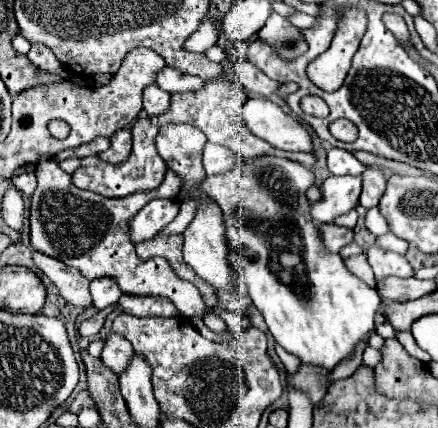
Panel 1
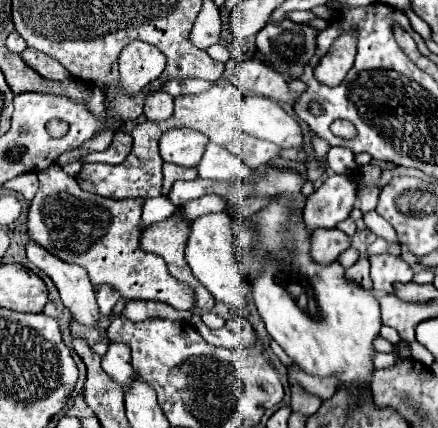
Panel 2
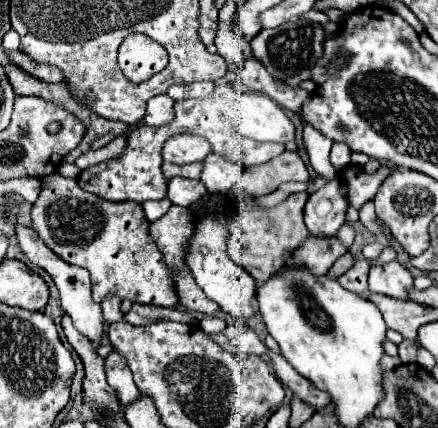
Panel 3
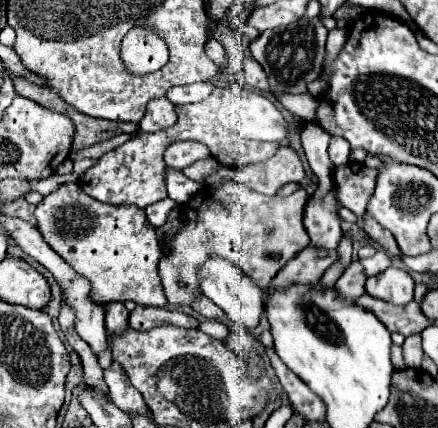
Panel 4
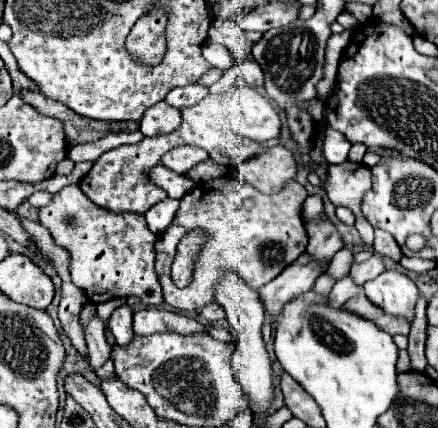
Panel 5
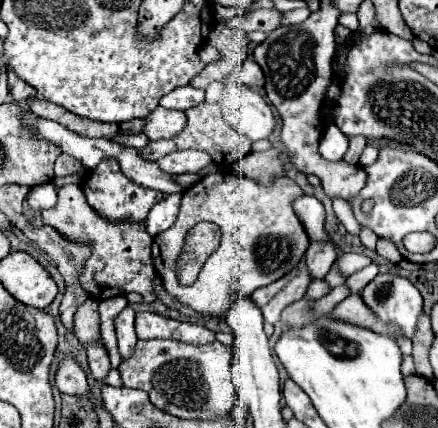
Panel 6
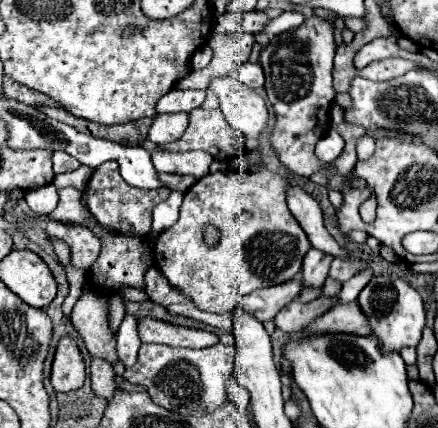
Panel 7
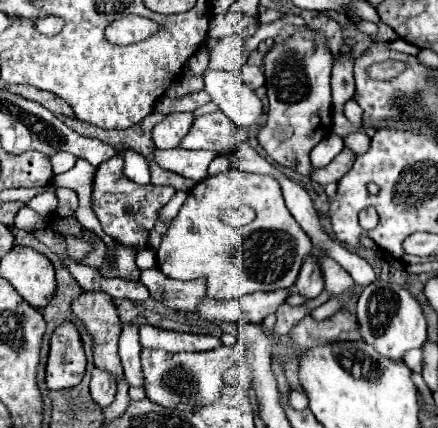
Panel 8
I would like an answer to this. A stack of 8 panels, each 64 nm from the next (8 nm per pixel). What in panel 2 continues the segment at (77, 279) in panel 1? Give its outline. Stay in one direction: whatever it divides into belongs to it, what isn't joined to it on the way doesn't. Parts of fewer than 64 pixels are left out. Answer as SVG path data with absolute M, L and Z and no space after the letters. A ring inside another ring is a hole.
M28 240L28 242L26 242L26 254L28 254L28 260L30 260L36 268L44 270L44 272L52 278L52 282L56 284L56 288L58 288L58 292L60 292L60 300L62 300L62 304L70 310L72 318L74 318L78 324L82 324L84 328L88 328L88 330L98 328L100 312L98 312L98 304L96 304L96 296L94 296L92 284L90 284L90 280L88 280L88 272L84 272L84 268L80 268L80 266L76 266L76 264L64 264L62 260L58 260L56 256L52 256L48 250L40 248L40 244L36 244L34 240Z

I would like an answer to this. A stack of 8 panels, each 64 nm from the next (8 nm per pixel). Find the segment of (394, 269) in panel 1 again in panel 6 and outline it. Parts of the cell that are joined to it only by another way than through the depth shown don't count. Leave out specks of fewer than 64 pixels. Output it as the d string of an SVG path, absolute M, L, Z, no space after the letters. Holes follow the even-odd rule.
M378 274L372 282L366 284L366 288L362 290L362 300L364 304L386 324L396 326L396 334L394 338L408 338L412 340L416 334L416 324L418 318L422 314L422 296L420 292L414 288L414 284L408 278L402 276L392 276L392 274Z

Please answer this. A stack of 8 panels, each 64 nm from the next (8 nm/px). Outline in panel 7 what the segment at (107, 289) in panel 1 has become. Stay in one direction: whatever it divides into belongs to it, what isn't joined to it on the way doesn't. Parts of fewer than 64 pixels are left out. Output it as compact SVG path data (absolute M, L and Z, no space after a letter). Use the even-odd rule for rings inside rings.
M124 316L120 330L118 330L118 340L116 340L116 350L120 356L120 362L124 364L124 368L132 368L136 364L138 358L138 350L140 350L140 338L138 338L138 322L134 316Z

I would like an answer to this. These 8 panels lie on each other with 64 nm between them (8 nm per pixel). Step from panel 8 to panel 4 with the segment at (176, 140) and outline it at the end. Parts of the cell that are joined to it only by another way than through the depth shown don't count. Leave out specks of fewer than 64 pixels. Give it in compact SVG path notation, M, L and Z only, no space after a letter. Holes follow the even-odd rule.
M166 98L152 100L152 102L148 102L148 110L146 110L144 118L140 120L140 130L144 134L154 134L158 130L174 126L176 120L178 120L176 108Z

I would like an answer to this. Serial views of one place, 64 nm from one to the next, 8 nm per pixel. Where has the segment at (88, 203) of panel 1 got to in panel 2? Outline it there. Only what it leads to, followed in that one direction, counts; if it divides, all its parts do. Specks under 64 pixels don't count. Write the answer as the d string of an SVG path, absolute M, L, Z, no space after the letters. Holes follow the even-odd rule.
M164 162L163 167L163 190L164 196L168 195L172 188L172 180L194 180L198 178L198 168L184 168L176 164ZM52 164L52 168L40 172L38 180L40 180L40 190L36 192L28 210L28 234L32 240L36 240L42 248L52 252L60 260L86 268L92 286L112 286L114 290L120 292L124 300L158 300L178 310L190 310L194 306L192 292L188 292L188 288L184 288L182 284L178 284L176 278L170 276L164 258L156 256L154 252L144 252L140 248L140 236L142 236L140 208L144 200L110 200L84 192L78 186L76 178L64 174L58 164Z

